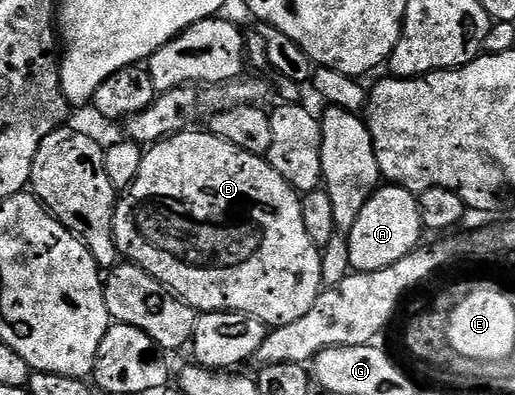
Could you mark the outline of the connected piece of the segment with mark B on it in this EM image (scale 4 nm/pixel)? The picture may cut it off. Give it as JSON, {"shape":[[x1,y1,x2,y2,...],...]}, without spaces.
{"shape":[[198,128,183,130,180,134,173,134,171,138,163,138,162,141,153,143,143,153,140,176,136,176,130,189,119,197,118,206,114,210,114,239,119,255,160,280,160,284,167,286,177,298,202,314,247,314,260,320,268,328,300,320,300,316,304,316,304,312,308,312,308,308,316,304,318,295,324,289,322,250,312,240,312,236,308,236,308,228,304,228,300,194,285,182,283,176,273,170,263,155,249,154,236,148,236,144,228,144,228,140,209,132,201,134,200,131]]}

